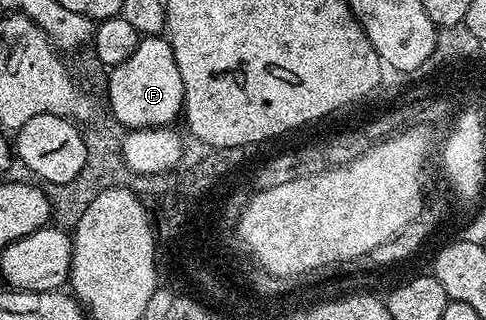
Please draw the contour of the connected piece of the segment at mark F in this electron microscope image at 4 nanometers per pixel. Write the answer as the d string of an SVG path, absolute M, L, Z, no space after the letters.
M165 35L142 36L138 41L135 52L120 66L109 69L110 86L106 96L110 99L110 112L119 120L117 123L123 129L153 128L162 130L165 124L183 115L186 103L184 102L184 78L180 78L180 66L176 66L176 54L172 54L172 46Z

